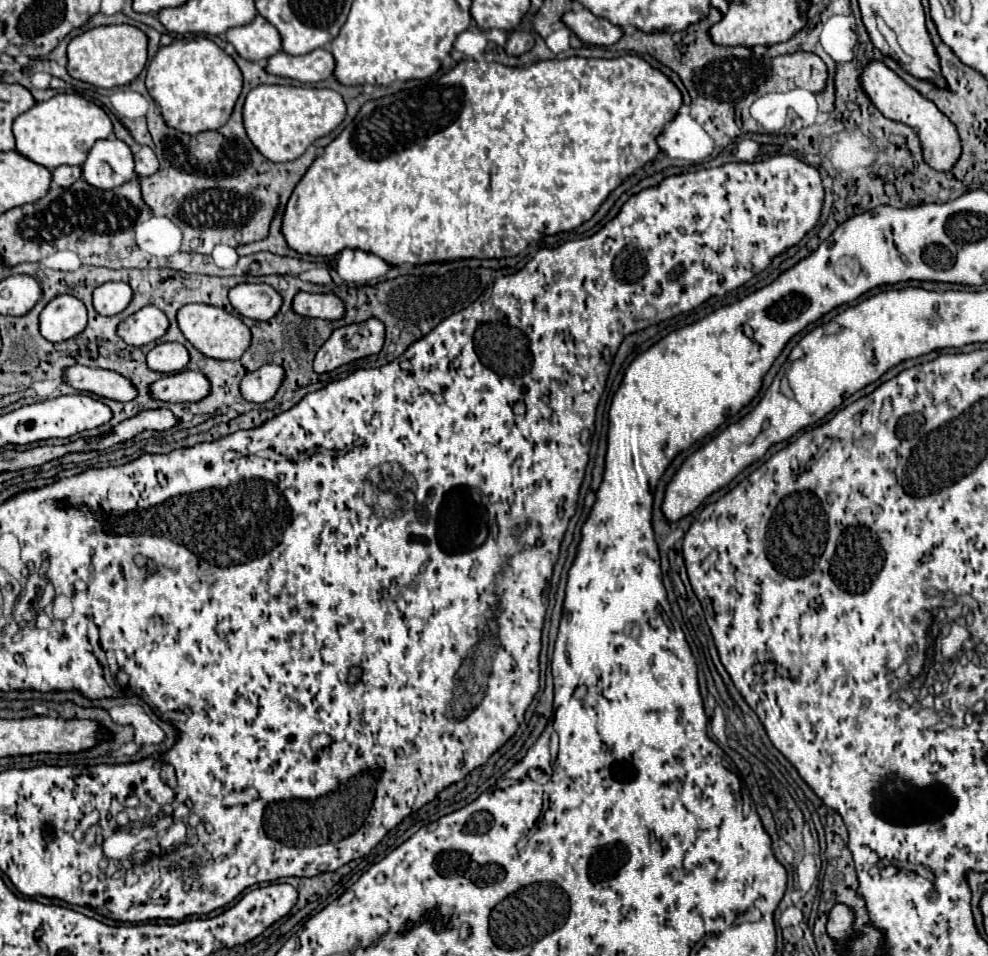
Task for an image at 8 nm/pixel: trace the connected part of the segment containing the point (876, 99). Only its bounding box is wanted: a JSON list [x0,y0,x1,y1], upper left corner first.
[859,60,961,172]

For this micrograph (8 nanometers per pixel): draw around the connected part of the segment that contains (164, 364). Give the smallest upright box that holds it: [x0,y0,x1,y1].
[147,342,189,374]

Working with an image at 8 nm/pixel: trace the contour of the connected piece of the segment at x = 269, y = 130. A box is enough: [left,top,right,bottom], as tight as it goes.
[243,86,345,162]

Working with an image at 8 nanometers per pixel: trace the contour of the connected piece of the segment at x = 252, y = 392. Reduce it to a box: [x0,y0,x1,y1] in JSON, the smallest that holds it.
[241,364,285,404]

